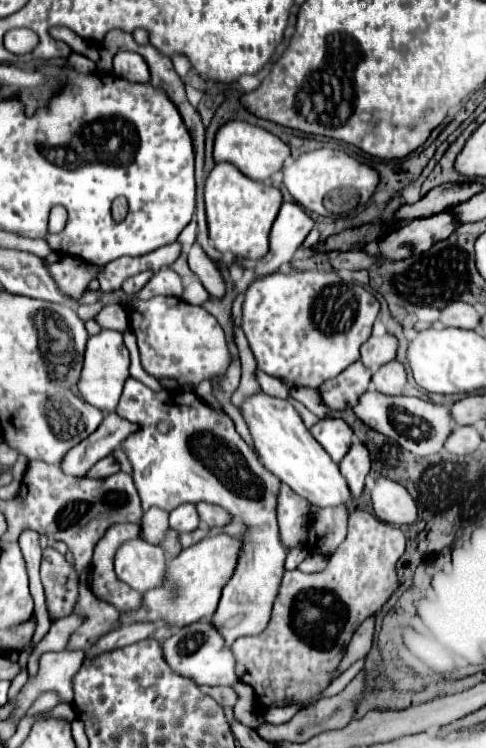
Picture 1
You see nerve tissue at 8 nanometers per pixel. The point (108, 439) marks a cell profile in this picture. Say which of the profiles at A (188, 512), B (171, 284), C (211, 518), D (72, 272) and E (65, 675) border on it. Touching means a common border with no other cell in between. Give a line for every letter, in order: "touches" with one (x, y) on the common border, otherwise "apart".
A: apart
B: apart
C: apart
D: apart
E: apart

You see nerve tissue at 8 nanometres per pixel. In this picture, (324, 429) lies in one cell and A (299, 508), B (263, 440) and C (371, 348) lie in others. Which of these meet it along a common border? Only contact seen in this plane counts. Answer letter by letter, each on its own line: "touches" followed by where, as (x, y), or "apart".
A: apart
B: touches (322, 447)
C: apart

